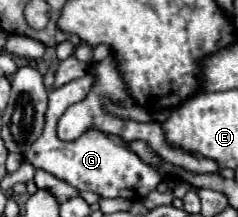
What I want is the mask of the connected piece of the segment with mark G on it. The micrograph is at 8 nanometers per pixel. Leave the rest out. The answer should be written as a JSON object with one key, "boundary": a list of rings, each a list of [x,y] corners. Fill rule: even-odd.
{"boundary":[[[84,75],[76,81],[70,81],[58,89],[54,89],[48,95],[48,111],[46,111],[46,123],[40,139],[32,143],[32,147],[26,153],[26,159],[36,167],[52,173],[54,177],[68,181],[78,191],[94,191],[102,197],[122,197],[130,201],[142,201],[150,191],[156,189],[156,185],[162,181],[162,173],[154,169],[152,165],[144,163],[134,151],[130,151],[126,145],[122,145],[116,137],[108,137],[98,131],[88,131],[76,141],[60,141],[56,137],[56,123],[64,115],[64,111],[70,107],[70,103],[82,101],[88,91],[92,89],[94,75]]]}

